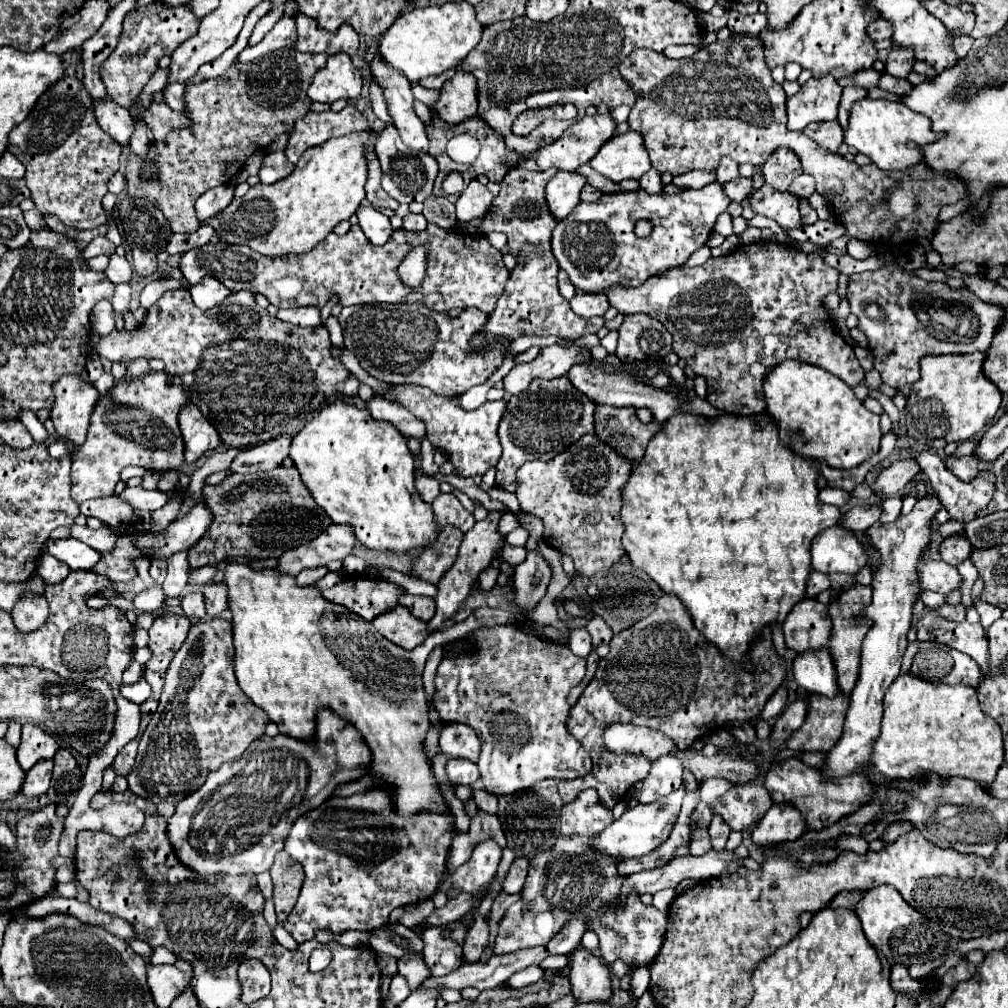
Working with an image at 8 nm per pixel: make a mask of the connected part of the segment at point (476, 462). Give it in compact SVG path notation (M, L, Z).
M400 384L394 386L392 392L384 394L386 400L396 402L400 406L404 406L406 410L410 410L412 414L416 414L416 418L424 420L426 430L428 430L428 440L432 442L434 448L446 452L448 460L456 466L456 474L460 472L460 476L484 476L484 472L494 466L500 458L500 442L498 442L498 422L506 410L504 400L498 402L484 402L480 408L476 410L464 410L458 402L458 398L446 398L446 396L436 396L434 392L426 390L424 386L416 386L416 384Z

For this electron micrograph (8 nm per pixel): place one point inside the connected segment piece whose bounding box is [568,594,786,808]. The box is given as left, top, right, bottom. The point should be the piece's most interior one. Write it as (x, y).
(669, 678)

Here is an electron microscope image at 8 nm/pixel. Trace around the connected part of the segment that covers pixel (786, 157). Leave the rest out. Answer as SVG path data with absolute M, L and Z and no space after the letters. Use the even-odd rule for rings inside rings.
M776 148L766 164L762 166L766 184L770 184L774 190L784 192L790 182L802 174L802 166L798 162L798 156L790 148Z

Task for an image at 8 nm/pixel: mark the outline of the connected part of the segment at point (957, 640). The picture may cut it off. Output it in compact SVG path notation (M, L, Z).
M924 610L922 620L916 624L920 640L934 640L956 648L968 656L972 656L982 672L990 670L990 654L988 654L988 638L986 630L980 624L962 622L954 626L954 622L946 622L938 618L934 610Z

